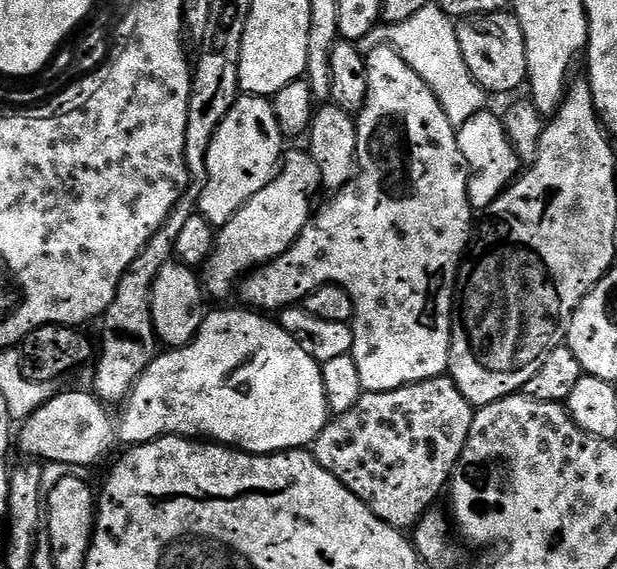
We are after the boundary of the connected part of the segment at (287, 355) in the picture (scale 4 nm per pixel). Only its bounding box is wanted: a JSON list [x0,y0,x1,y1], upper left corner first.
[21,308,331,470]

